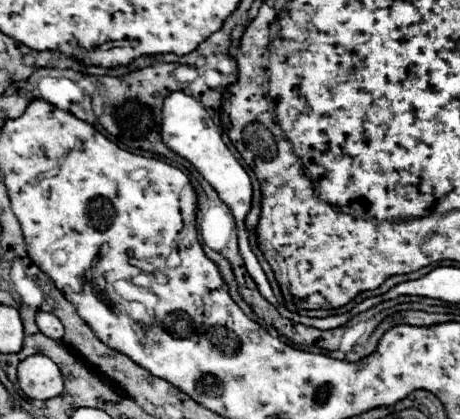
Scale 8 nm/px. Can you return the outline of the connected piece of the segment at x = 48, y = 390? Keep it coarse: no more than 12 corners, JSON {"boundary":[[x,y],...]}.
{"boundary":[[43,354],[21,362],[25,396],[49,400],[63,392],[57,364]]}

